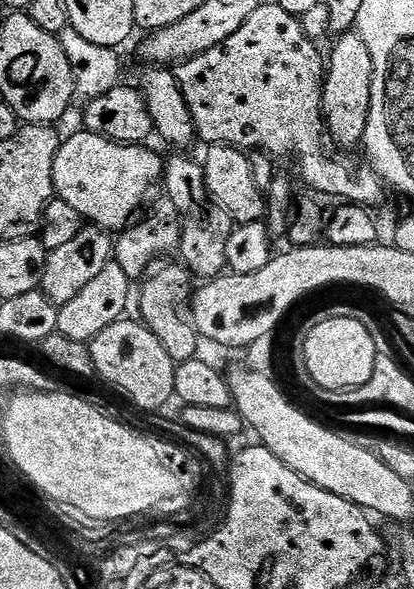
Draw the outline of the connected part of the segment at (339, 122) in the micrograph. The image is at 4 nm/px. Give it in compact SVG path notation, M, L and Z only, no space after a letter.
M348 33L346 35L338 36L334 42L335 48L333 48L331 51L331 59L329 55L329 62L326 64L325 78L323 80L323 121L325 124L326 132L330 136L331 134L344 135L344 137L347 138L349 142L358 144L363 138L363 134L367 128L367 122L369 121L369 109L371 108L371 82L373 81L373 73L375 72L373 69L373 61L369 57L369 48L365 46L365 41L361 39L358 33Z

